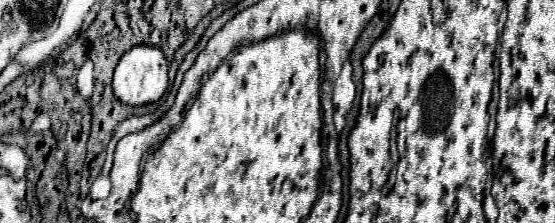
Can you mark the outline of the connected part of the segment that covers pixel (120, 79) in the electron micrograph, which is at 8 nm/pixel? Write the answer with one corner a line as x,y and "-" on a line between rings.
137,45
131,51
127,51
121,57
121,61
117,63
115,75
113,75
113,93
125,105
141,107
147,103
155,103
167,91
167,85
169,85
167,71
169,71
169,65
167,65
167,59
159,47

